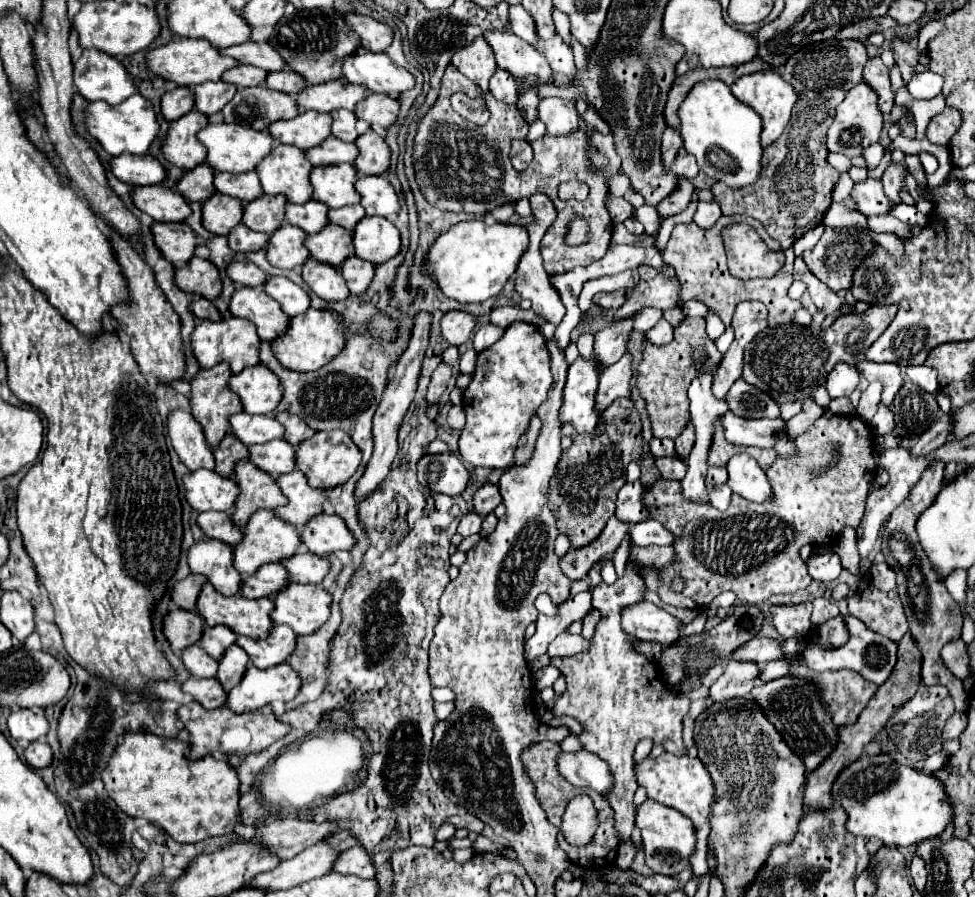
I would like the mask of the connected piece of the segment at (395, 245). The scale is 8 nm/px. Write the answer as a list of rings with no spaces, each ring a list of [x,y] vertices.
[[[365,216],[353,230],[355,254],[367,262],[381,264],[401,250],[399,230],[383,216]]]

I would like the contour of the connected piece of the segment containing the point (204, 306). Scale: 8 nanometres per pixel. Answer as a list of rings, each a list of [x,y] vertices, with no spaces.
[[[199,298],[197,302],[191,304],[191,312],[193,312],[197,318],[205,320],[205,318],[209,318],[209,306],[211,306],[211,304],[213,304],[213,302],[209,302],[207,298]]]

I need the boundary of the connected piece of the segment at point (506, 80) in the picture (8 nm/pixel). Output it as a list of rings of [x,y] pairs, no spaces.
[[[505,70],[495,72],[495,76],[489,82],[489,90],[497,100],[501,100],[505,104],[517,102],[517,82]]]

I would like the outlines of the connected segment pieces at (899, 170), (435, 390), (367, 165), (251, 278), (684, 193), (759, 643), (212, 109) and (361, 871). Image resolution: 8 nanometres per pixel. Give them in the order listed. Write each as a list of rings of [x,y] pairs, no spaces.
[[[891,164],[885,174],[883,174],[883,188],[885,188],[885,196],[895,204],[901,204],[899,198],[899,190],[903,186],[903,178],[905,178],[905,166],[895,166]]]
[[[445,362],[433,372],[431,384],[429,384],[429,390],[427,390],[427,402],[429,404],[435,404],[435,402],[441,400],[441,394],[445,392],[451,376],[453,376],[453,366],[445,364]]]
[[[369,130],[357,138],[359,158],[355,160],[355,168],[365,176],[381,176],[387,174],[391,166],[391,148],[385,142],[385,136]]]
[[[237,260],[231,262],[227,266],[227,274],[235,284],[241,286],[251,286],[251,288],[261,288],[267,282],[267,274],[263,270],[259,270],[259,266],[255,266],[249,260]]]
[[[679,178],[677,188],[663,202],[657,204],[657,210],[661,214],[661,220],[667,218],[667,216],[673,216],[673,214],[683,212],[687,208],[687,204],[691,202],[691,196],[693,196],[693,184],[689,180]]]
[[[755,636],[751,642],[747,642],[741,650],[733,654],[733,660],[751,660],[757,664],[781,660],[781,658],[783,658],[781,642],[773,638],[765,638],[765,636]]]
[[[203,82],[195,86],[195,108],[203,114],[217,114],[235,96],[237,86],[229,82]]]
[[[353,846],[343,852],[343,858],[339,858],[339,866],[335,866],[335,872],[355,874],[361,878],[373,878],[375,862],[371,858],[371,852],[367,852],[363,846]]]

